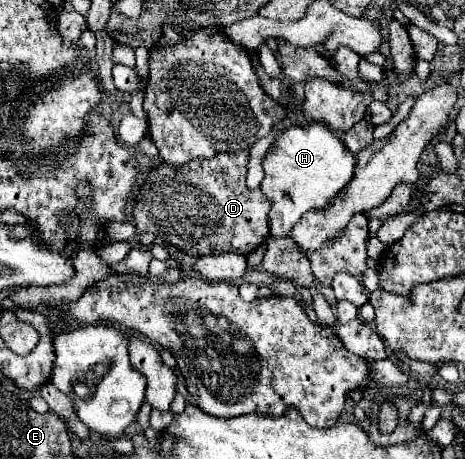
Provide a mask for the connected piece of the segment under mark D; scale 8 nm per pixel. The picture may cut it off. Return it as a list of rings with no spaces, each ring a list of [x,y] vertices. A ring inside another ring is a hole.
[[[248,151],[216,153],[212,159],[194,159],[180,167],[160,163],[130,193],[136,233],[150,231],[192,257],[214,253],[248,255],[270,235],[270,201],[260,189],[250,191],[246,187],[246,167]]]

